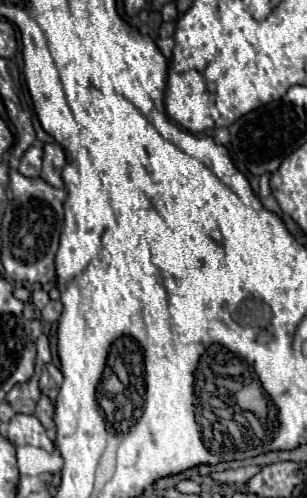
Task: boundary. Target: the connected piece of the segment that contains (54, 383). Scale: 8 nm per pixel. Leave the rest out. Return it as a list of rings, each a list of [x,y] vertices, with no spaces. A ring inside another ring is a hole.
[[[53,363],[43,365],[41,377],[39,377],[39,389],[41,389],[41,393],[45,393],[51,401],[55,401],[57,391],[59,391],[59,387],[61,387],[61,381],[63,381],[63,375],[61,375],[61,371],[59,371]]]

